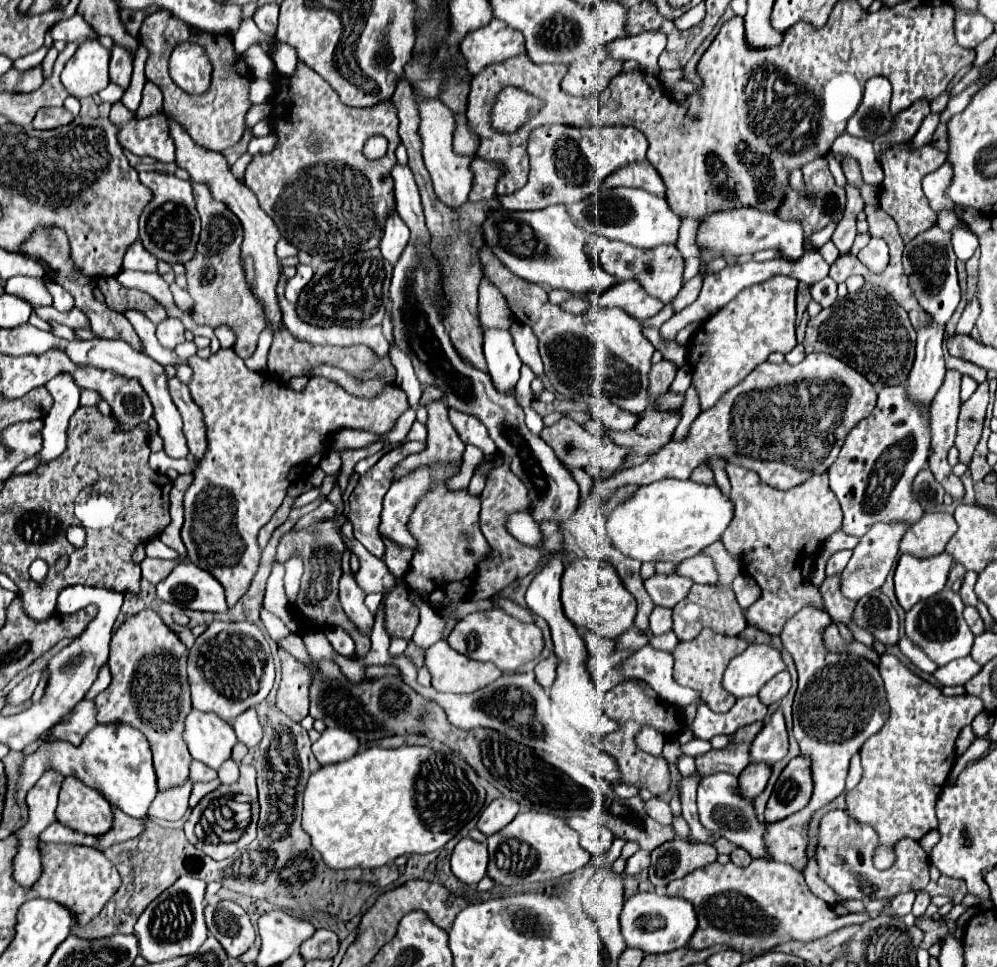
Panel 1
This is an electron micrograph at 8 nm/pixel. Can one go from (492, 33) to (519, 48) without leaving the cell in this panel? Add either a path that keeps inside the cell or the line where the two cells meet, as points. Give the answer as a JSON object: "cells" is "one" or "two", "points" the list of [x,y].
{"cells":"one","points":[[499,49]]}

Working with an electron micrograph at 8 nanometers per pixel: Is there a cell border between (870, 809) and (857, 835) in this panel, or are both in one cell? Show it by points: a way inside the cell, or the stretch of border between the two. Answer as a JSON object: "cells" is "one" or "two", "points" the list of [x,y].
{"cells":"two","points":[[846,810],[847,814],[852,816],[858,823],[871,826],[877,833],[878,844],[874,851],[873,864],[875,868],[879,869]]}

